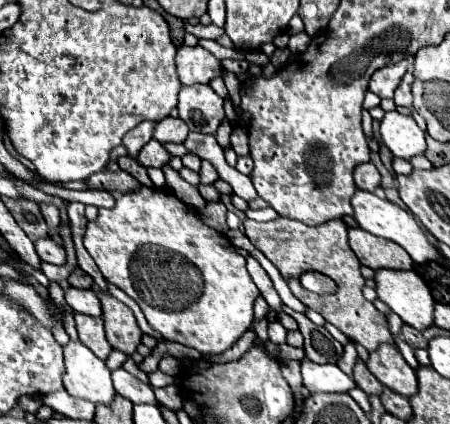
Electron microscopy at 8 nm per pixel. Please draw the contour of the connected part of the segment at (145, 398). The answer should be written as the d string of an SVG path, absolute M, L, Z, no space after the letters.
M116 369L112 373L112 381L114 381L116 393L120 393L126 399L130 399L134 405L138 405L138 403L154 405L156 403L156 397L154 397L152 387L146 385L146 383L142 383L140 379L136 379L126 369Z

